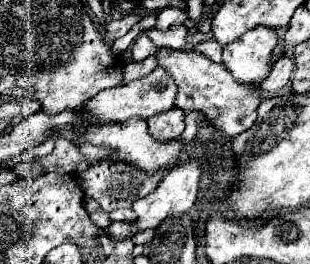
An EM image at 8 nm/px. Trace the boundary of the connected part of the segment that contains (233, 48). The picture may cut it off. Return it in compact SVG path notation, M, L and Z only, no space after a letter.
M255 26L223 48L223 64L241 84L261 82L271 70L269 56L277 40L279 32L275 28Z

